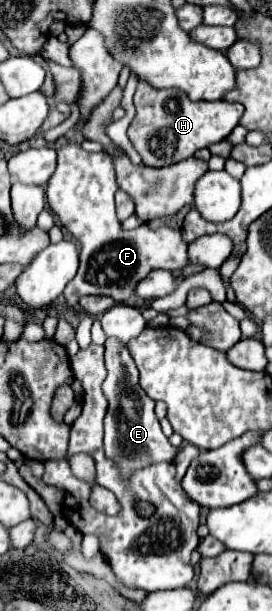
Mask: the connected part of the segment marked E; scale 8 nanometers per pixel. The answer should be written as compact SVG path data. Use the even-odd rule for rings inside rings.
M115 339L105 343L105 367L107 379L103 383L103 393L107 395L109 409L105 415L105 455L113 459L121 473L127 477L133 471L159 461L173 461L177 449L163 435L159 419L155 417L155 401L139 387L139 373L133 357Z

